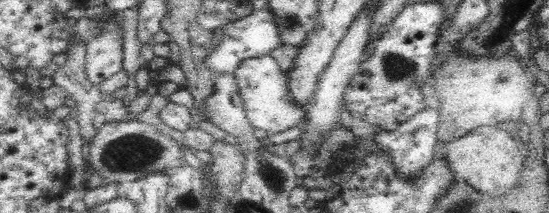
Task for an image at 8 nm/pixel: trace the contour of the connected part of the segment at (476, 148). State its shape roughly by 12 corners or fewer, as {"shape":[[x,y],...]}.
{"shape":[[483,126],[447,143],[456,180],[494,196],[523,170],[515,134]]}

